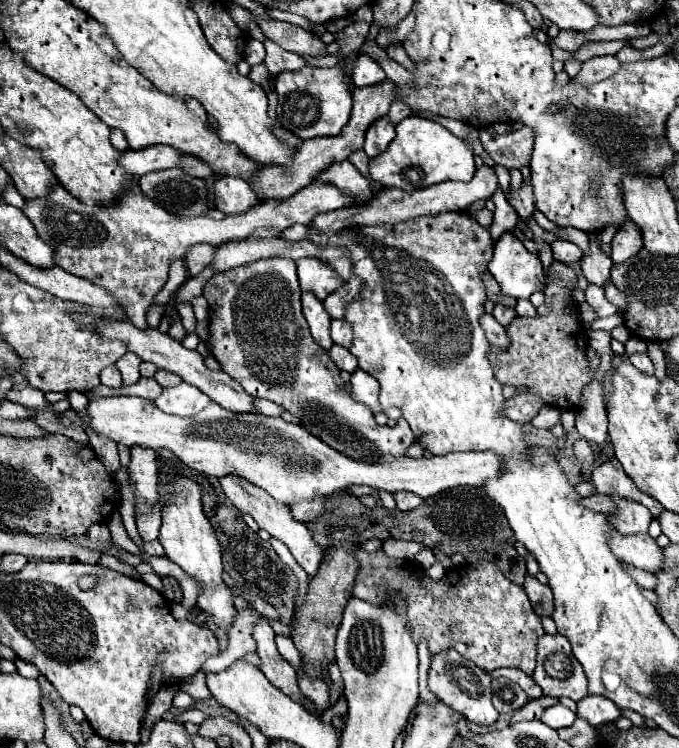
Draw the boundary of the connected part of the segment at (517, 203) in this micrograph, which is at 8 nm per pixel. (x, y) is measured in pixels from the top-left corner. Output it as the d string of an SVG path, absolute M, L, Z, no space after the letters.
M522 183L522 189L520 191L508 191L506 193L506 199L508 203L516 209L516 213L522 217L522 219L530 219L536 205L534 205L534 193L532 193L532 186L530 183Z

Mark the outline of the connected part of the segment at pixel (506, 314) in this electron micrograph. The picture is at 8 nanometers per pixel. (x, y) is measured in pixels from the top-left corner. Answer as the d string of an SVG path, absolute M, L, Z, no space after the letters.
M496 305L494 307L494 311L492 311L492 315L494 315L494 319L500 323L500 325L508 325L514 317L516 317L516 311L512 309L512 307L504 307L504 305Z

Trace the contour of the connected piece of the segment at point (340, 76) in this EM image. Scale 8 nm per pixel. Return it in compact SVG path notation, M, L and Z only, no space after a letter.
M306 65L298 71L284 71L276 77L274 91L278 95L276 113L280 125L302 139L338 135L350 119L352 93L344 83L344 73L340 67L318 69Z

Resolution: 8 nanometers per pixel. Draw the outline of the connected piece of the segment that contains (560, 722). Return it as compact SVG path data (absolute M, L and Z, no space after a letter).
M554 705L554 707L548 707L546 711L544 711L544 715L540 717L540 721L542 723L546 723L548 727L552 727L552 729L560 729L560 727L570 727L572 723L574 723L574 719L576 719L576 715L570 711L570 709L566 709L564 705Z

